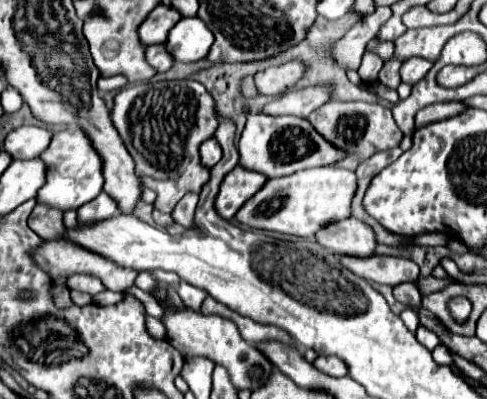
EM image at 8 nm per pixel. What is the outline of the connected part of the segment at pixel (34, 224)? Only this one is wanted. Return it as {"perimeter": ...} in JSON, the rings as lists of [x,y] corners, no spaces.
{"perimeter":[[[44,203],[34,205],[34,209],[32,209],[30,217],[28,217],[28,227],[38,237],[42,237],[44,241],[46,239],[58,239],[66,231],[66,227],[62,223],[62,211],[46,207]]]}

